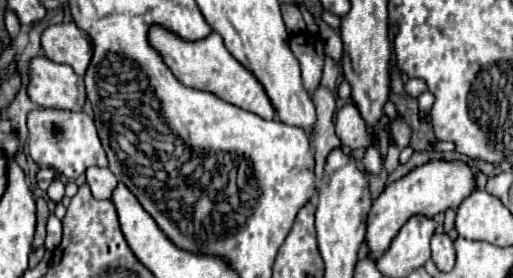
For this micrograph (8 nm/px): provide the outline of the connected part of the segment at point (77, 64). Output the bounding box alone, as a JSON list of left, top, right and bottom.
[41,22,93,76]

